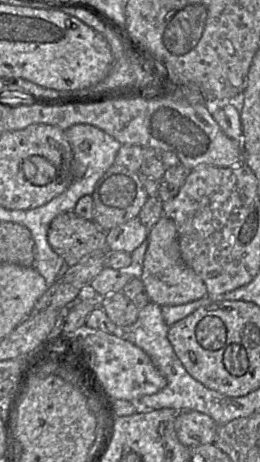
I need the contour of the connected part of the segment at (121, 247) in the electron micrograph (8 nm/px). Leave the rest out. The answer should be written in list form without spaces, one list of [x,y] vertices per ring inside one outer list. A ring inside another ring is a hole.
[[[133,218],[106,232],[108,250],[124,251],[131,254],[145,240],[148,240],[149,229],[139,218]]]

